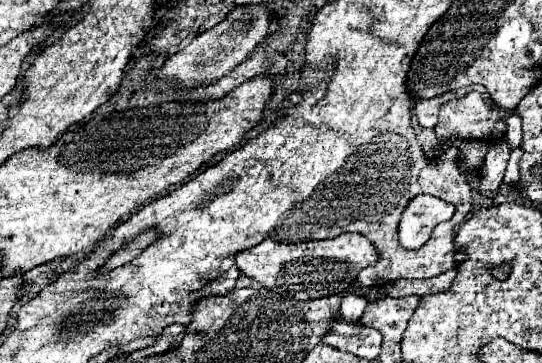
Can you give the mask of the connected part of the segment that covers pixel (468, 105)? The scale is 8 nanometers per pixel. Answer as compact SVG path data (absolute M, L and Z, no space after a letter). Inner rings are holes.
M470 92L464 98L454 98L452 102L444 104L440 108L440 118L438 118L438 124L436 124L436 138L440 140L438 148L450 136L464 138L464 140L484 140L484 142L494 142L494 140L502 138L504 132L506 132L506 124L502 120L502 116L506 112L508 110L504 110L504 108L490 108L490 106L486 106L478 92Z

